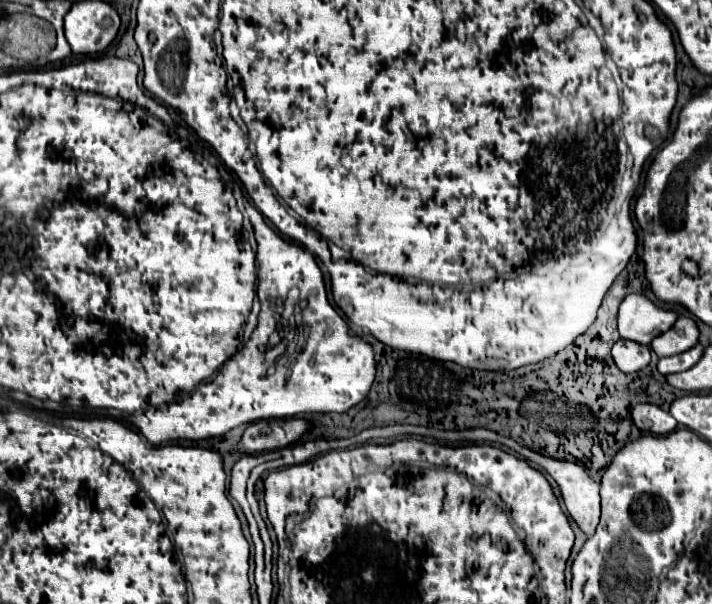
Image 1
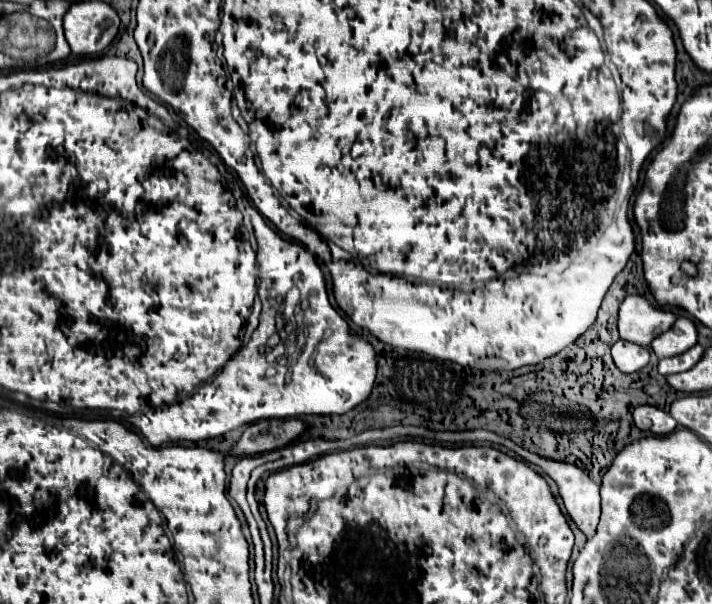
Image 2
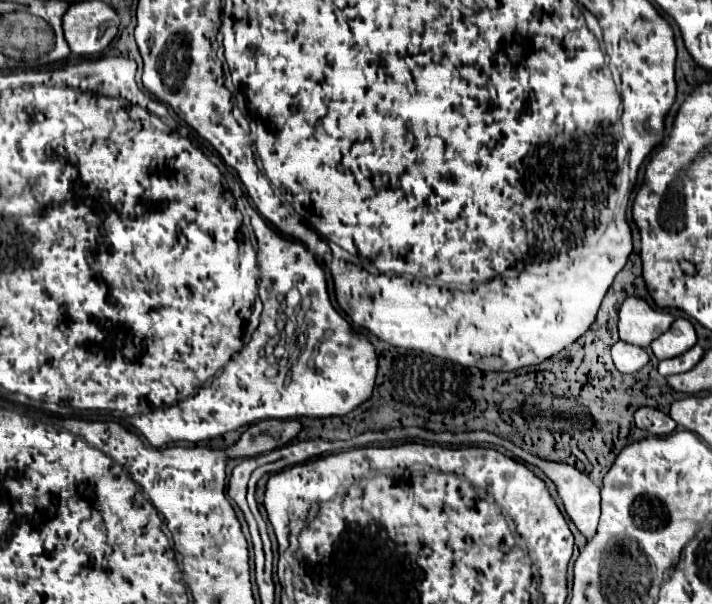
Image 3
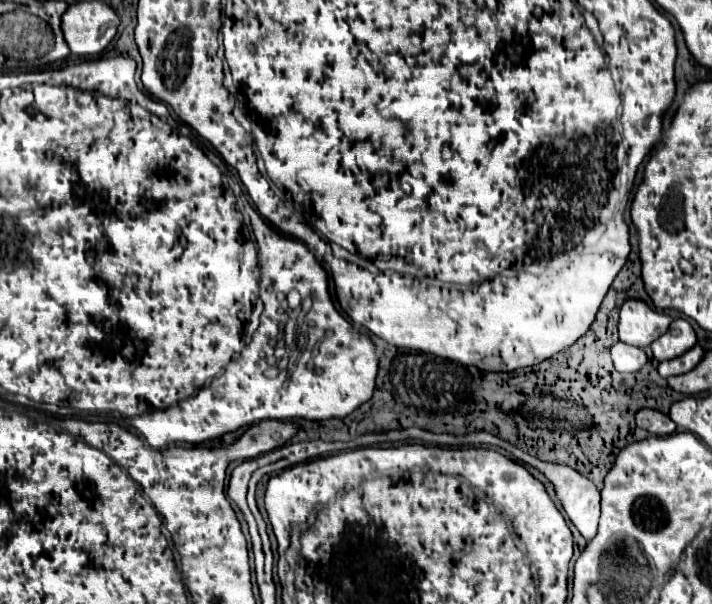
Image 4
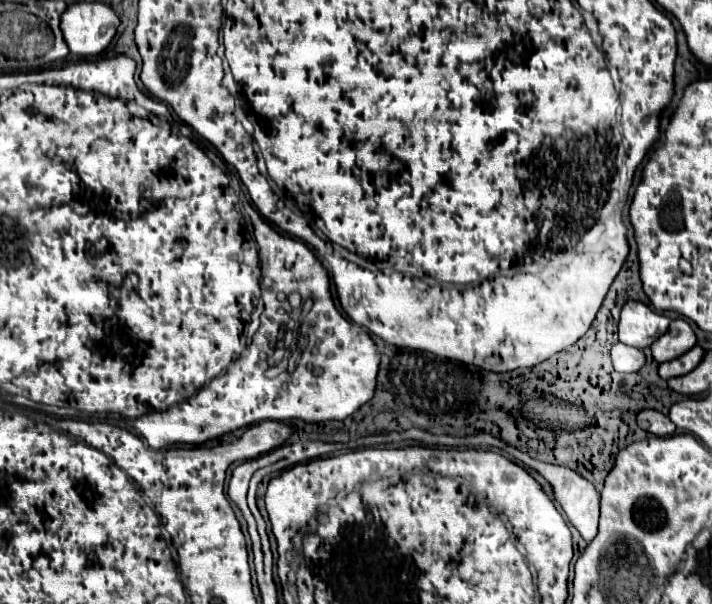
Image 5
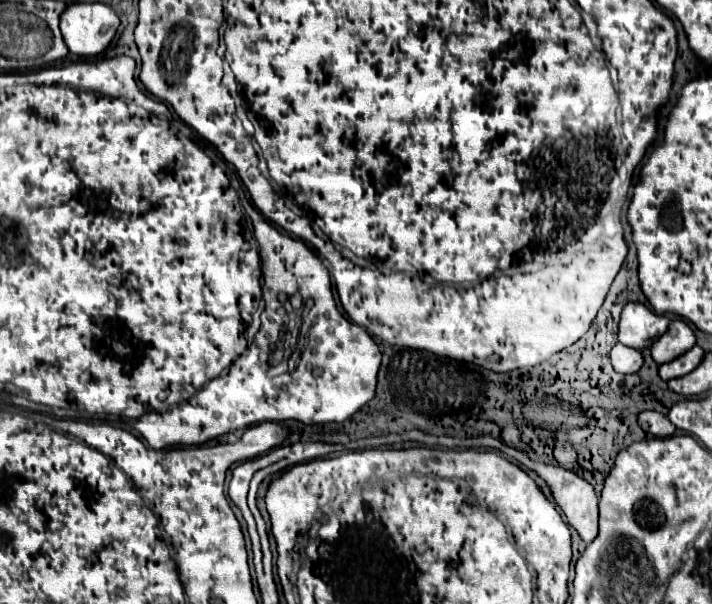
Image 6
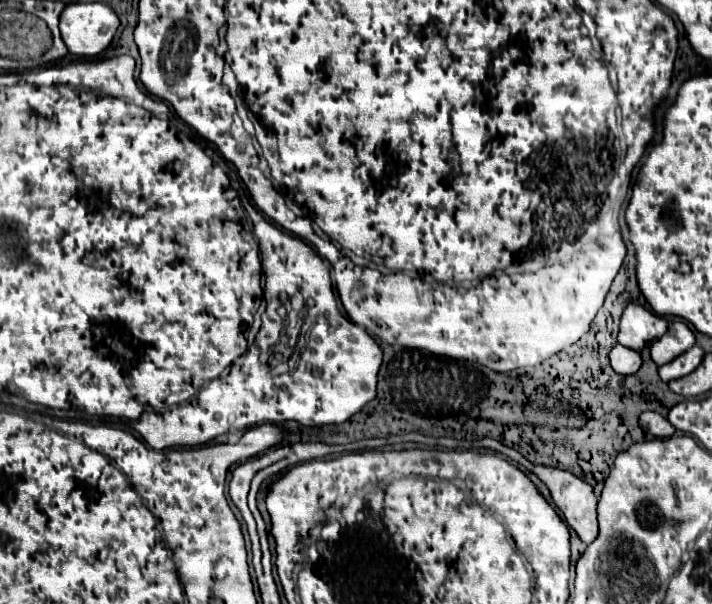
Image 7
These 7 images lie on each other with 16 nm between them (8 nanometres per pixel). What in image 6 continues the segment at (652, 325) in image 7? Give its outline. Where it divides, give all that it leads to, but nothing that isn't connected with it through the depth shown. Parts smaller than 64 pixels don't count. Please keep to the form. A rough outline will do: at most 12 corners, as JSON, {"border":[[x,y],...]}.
{"border":[[628,302],[618,342],[642,350],[668,330],[666,316]]}

